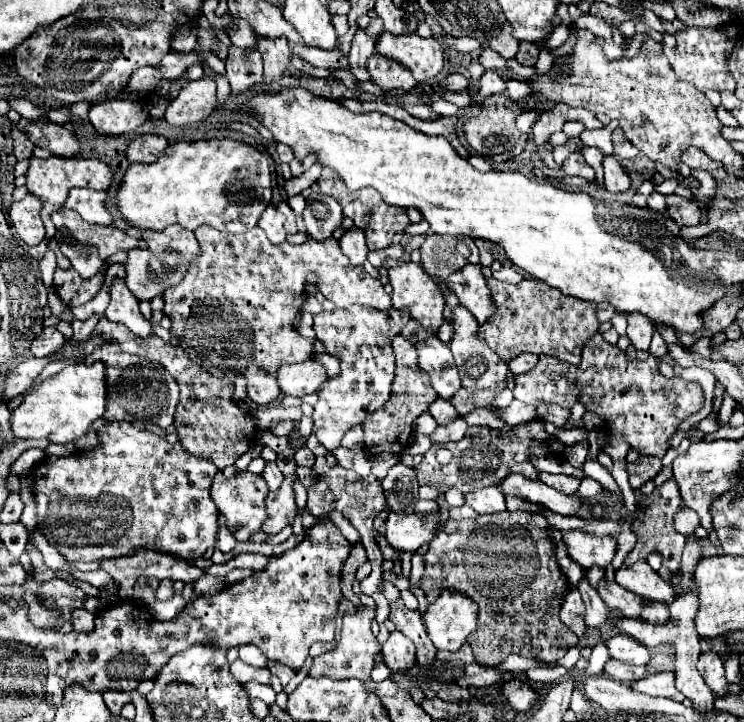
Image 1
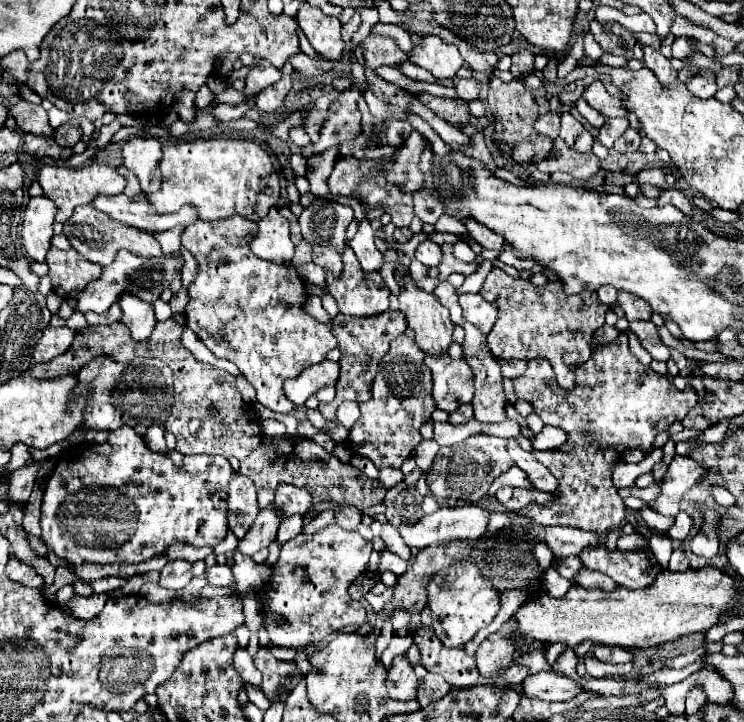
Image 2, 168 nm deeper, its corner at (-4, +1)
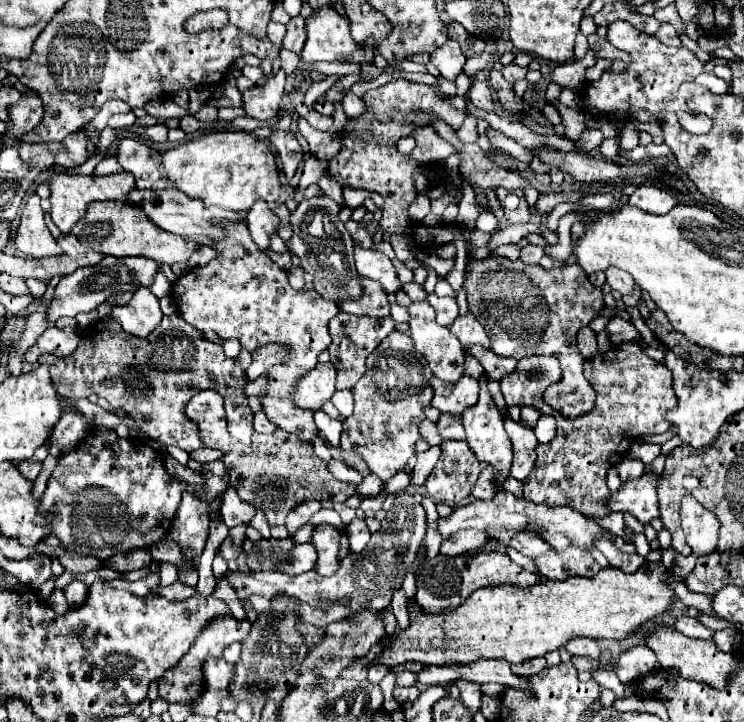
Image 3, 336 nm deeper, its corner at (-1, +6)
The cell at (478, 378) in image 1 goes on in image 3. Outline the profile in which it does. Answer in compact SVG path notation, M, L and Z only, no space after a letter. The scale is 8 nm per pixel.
M486 376L480 378L480 398L478 402L468 408L462 414L462 426L466 430L466 442L470 446L470 450L476 454L476 458L480 462L488 462L496 472L496 490L502 490L504 480L510 476L510 466L512 466L512 444L510 438L504 430L504 422L502 422L502 414L498 412L498 408L494 406L488 390L486 390Z

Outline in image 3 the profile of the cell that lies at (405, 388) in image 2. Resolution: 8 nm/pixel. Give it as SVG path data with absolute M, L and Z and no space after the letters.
M390 332L368 356L366 372L352 388L354 412L344 420L342 448L358 452L382 482L388 482L414 456L414 444L420 438L418 424L424 420L424 406L432 400L430 376L432 372L416 354L412 338L402 332Z

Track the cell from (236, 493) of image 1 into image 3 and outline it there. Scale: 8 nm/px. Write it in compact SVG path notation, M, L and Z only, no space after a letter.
M230 486L226 488L224 496L222 496L222 506L220 506L220 516L226 522L228 528L234 528L238 524L248 524L254 516L254 508L252 504L246 504L238 498L236 490Z

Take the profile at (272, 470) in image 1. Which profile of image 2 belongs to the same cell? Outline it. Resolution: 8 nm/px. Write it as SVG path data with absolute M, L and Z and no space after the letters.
M279 483L275 487L275 503L279 503L279 507L283 507L285 517L293 515L293 513L301 513L305 515L307 509L311 507L311 495L305 489L299 489L295 485L289 483Z

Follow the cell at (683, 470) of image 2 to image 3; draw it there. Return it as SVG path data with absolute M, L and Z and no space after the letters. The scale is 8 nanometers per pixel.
M644 472L640 478L622 482L618 492L610 492L606 498L606 506L610 512L630 512L642 524L658 518L658 500L656 500L658 476L652 472Z

